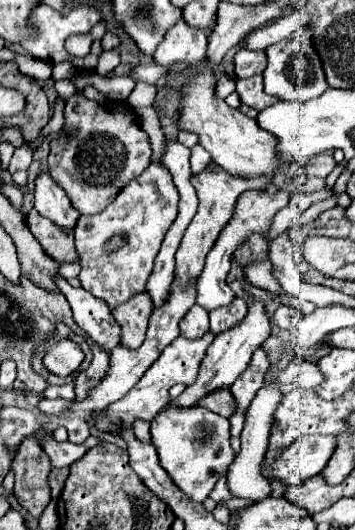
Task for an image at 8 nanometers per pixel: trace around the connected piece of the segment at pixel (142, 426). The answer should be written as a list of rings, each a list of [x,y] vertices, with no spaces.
[[[135,421],[137,427],[133,427],[136,438],[142,442],[151,443],[150,423],[145,421]]]

